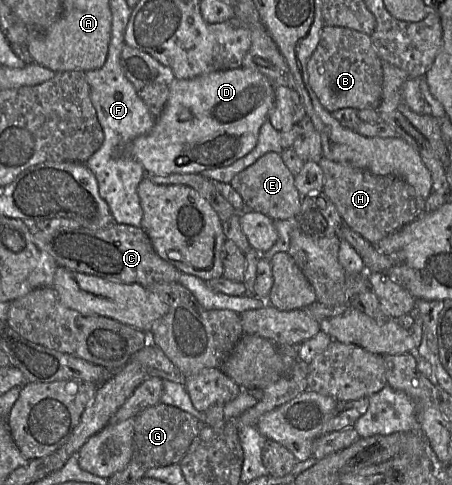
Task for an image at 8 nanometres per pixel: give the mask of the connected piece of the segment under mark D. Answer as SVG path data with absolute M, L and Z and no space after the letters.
M246 67L214 71L190 79L175 78L153 127L120 148L118 154L133 158L143 166L146 174L151 175L201 174L205 170L229 166L254 149L260 127L268 119L274 100L274 90L268 78Z

